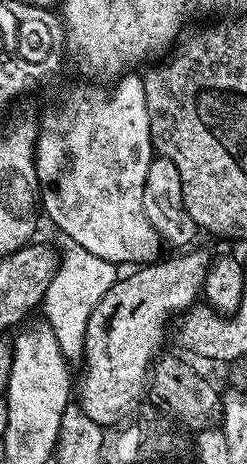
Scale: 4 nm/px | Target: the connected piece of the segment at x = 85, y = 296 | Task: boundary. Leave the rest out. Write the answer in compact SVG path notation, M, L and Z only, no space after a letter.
M63 240L61 244L58 270L56 275L52 275L52 283L48 283L40 313L46 325L52 327L52 335L56 335L56 343L67 362L75 363L81 362L86 352L88 319L96 303L100 303L100 299L104 299L104 295L108 295L111 287L120 280L120 269L114 262L84 251L84 247L75 245L73 241Z

